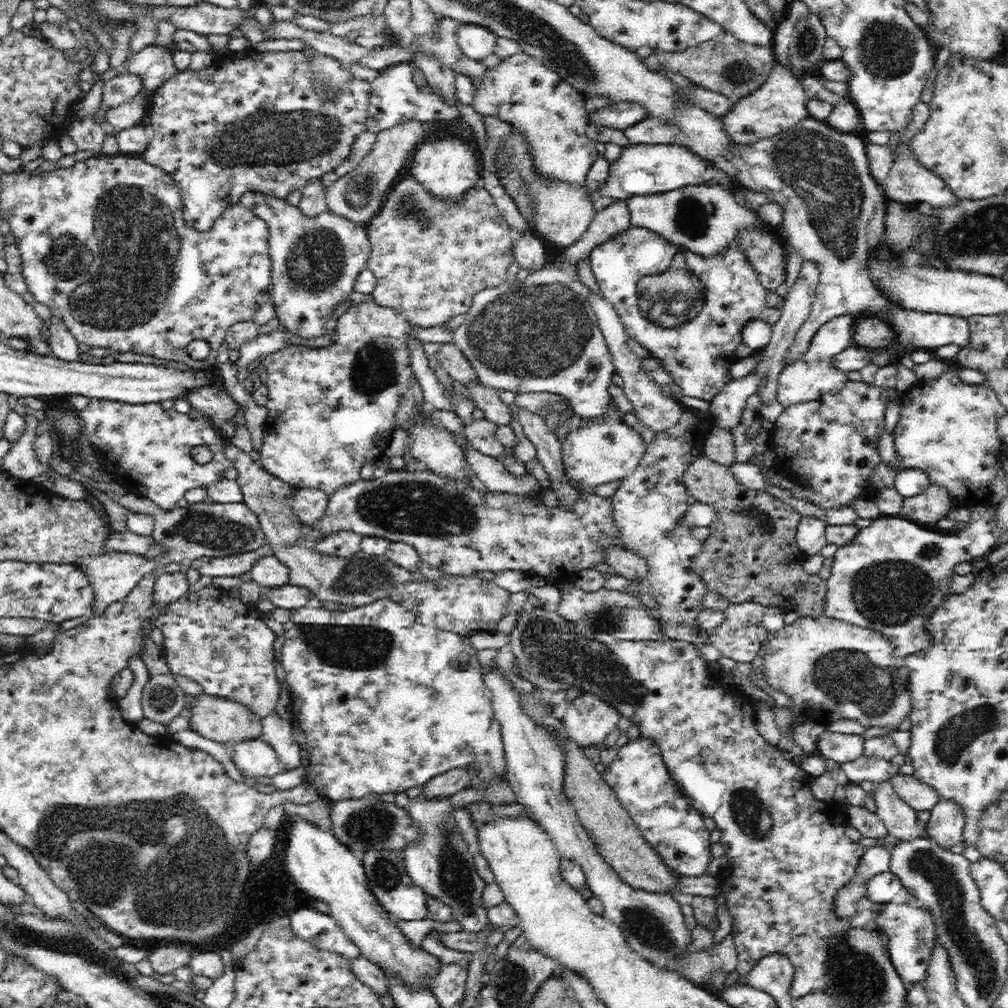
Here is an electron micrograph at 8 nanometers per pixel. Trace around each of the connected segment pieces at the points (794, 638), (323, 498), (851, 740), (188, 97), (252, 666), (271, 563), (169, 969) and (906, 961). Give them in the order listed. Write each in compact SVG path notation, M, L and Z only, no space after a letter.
M800 617L774 635L764 659L767 683L790 697L807 719L824 726L842 718L855 719L866 727L899 726L908 717L909 671L903 660L893 658L893 644L880 632L870 631L828 617Z
M304 486L292 489L286 502L302 524L312 524L326 510L328 494L320 488Z
M827 731L820 737L819 750L825 759L844 765L865 755L865 735Z
M247 50L239 53L234 52L232 56L222 56L215 59L208 68L203 68L199 71L184 69L158 89L158 92L153 96L151 109L151 140L149 141L149 146L139 156L146 164L162 168L162 171L166 172L174 180L183 203L186 223L190 227L205 231L210 228L214 220L220 219L220 216L227 207L230 207L230 204L240 203L242 195L245 195L247 192L269 193L277 198L286 199L290 192L301 191L310 180L323 177L325 174L335 171L350 157L354 138L367 131L366 114L369 96L369 82L354 78L341 90L339 99L335 103L332 103L332 101L322 103L322 99L318 97L318 94L312 88L308 63L306 63L302 51L266 51L259 53Z
M210 584L196 592L187 592L160 616L164 635L165 662L172 674L188 676L203 687L204 693L248 705L258 716L266 716L276 708L281 696L281 682L276 675L274 642L276 632L270 629L256 604L244 604L232 598L229 589Z
M275 554L264 556L251 570L251 576L256 584L262 586L263 591L282 588L291 579L291 570Z
M167 943L154 948L147 956L150 960L153 972L160 974L172 973L178 967L188 965L195 951L192 948L184 948L184 945Z
M888 903L880 915L878 928L887 938L891 962L899 972L906 990L910 992L914 987L922 985L927 977L930 954L937 938L935 919L931 912L926 907L914 908L912 904Z

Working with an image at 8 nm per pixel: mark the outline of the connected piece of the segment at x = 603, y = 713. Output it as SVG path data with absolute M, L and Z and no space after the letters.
M581 693L572 702L566 702L563 716L565 730L579 745L599 746L617 726L621 712L598 694Z

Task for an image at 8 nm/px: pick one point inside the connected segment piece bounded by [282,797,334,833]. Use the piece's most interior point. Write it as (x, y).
(318, 813)

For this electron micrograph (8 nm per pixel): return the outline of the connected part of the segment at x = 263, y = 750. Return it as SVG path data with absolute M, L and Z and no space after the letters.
M263 738L235 743L233 763L243 776L267 780L282 772L278 756Z

